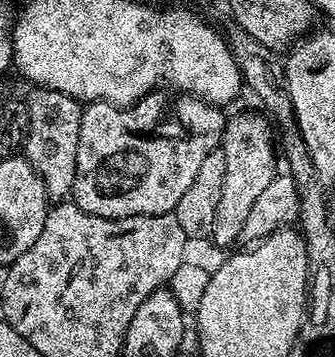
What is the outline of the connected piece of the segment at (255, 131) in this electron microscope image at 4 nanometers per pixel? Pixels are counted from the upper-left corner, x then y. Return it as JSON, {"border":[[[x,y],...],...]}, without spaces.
{"border":[[[236,115],[224,124],[224,135],[220,138],[219,150],[226,157],[226,185],[222,185],[222,198],[218,200],[218,214],[210,236],[220,247],[228,247],[244,234],[246,216],[258,201],[258,196],[274,181],[278,174],[278,151],[274,146],[274,131],[267,122],[252,123],[248,115]]]}

